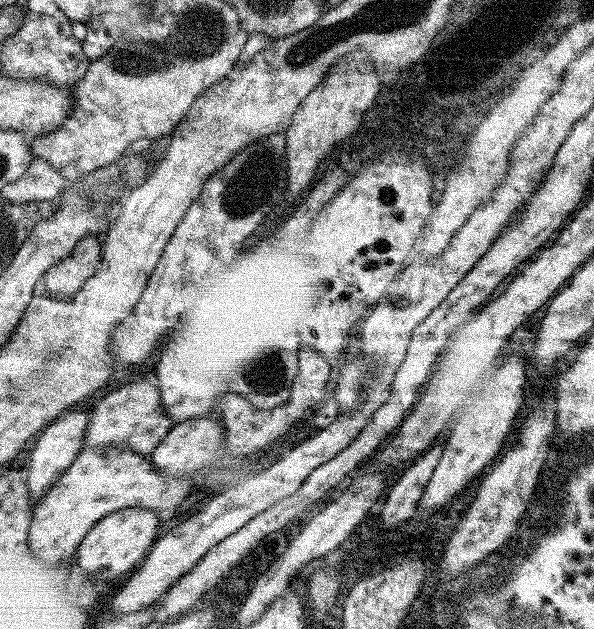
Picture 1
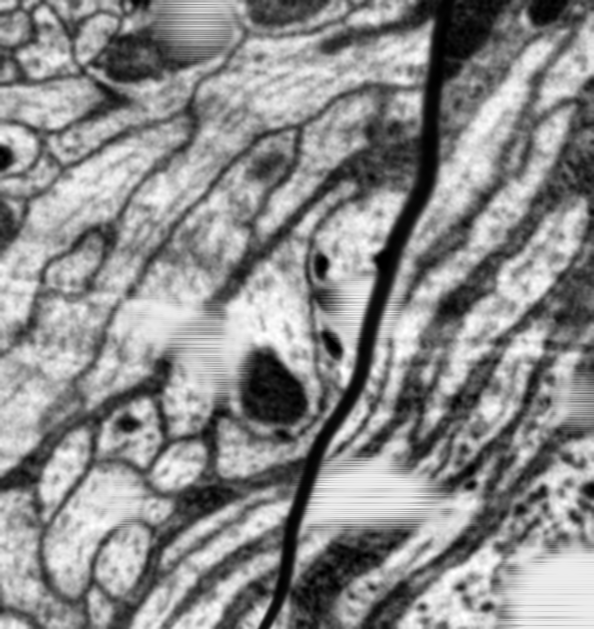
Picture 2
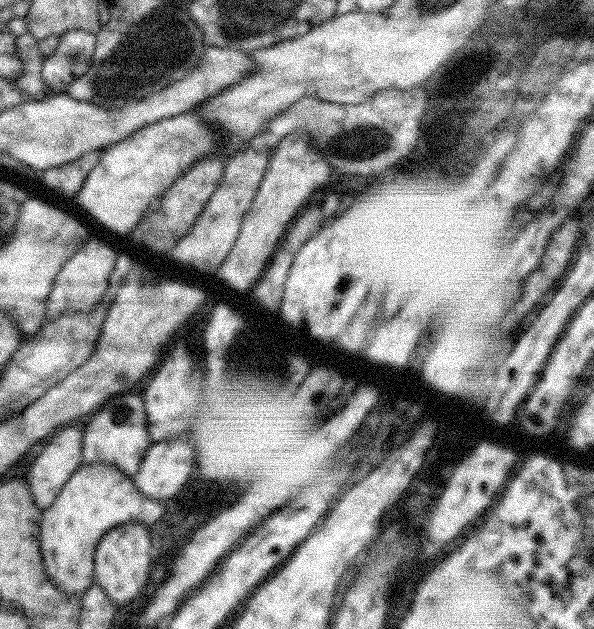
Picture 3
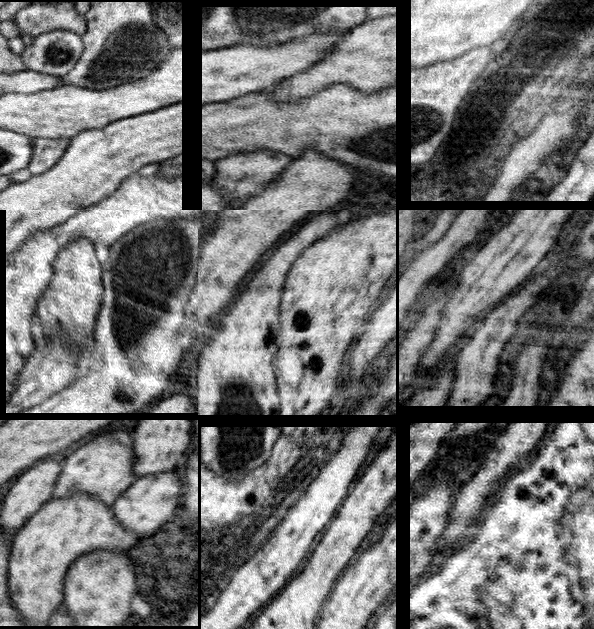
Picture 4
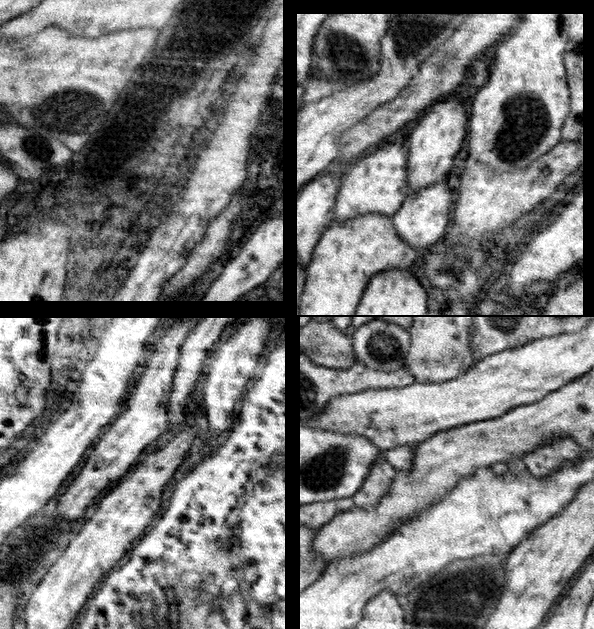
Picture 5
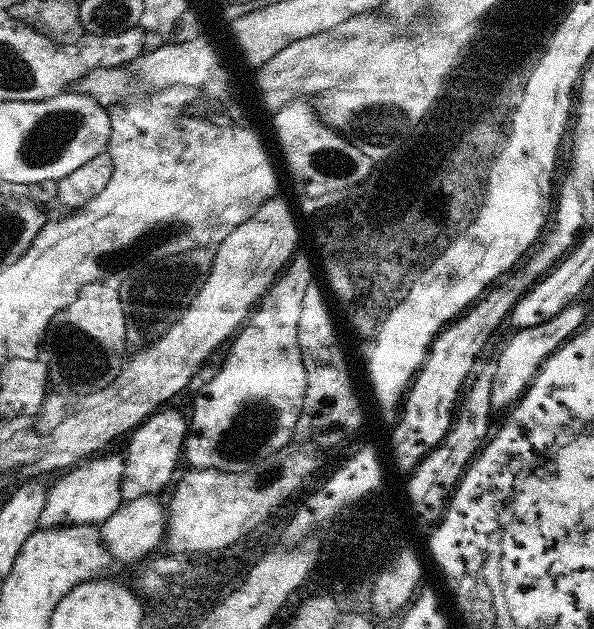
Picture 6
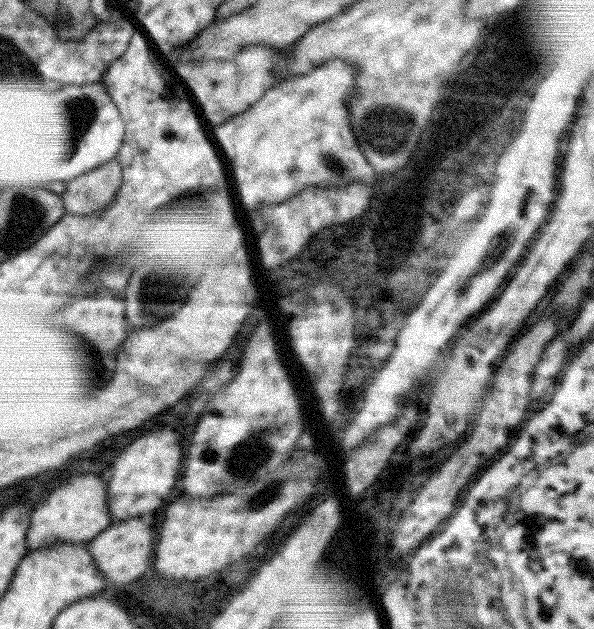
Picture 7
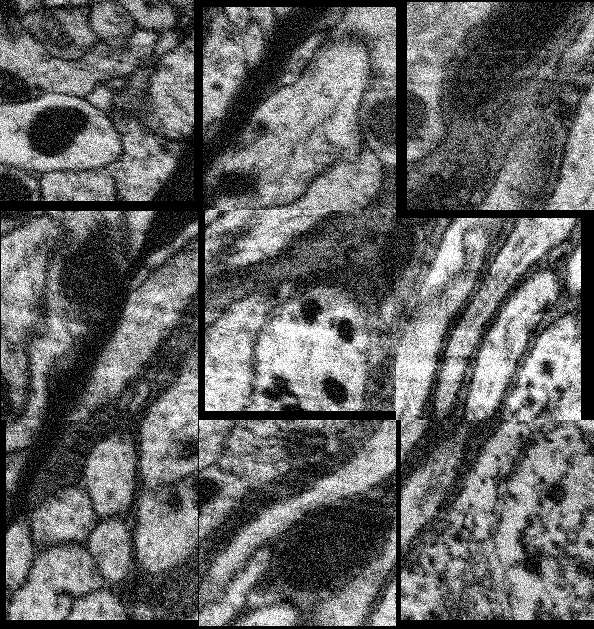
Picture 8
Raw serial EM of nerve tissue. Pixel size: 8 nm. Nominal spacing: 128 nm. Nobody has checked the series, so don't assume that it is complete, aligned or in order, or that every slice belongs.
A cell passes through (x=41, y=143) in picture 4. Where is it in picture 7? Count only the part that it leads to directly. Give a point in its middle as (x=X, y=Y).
(x=94, y=191)

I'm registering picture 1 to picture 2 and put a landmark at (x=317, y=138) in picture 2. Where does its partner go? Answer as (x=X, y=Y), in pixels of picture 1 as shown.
(x=294, y=152)

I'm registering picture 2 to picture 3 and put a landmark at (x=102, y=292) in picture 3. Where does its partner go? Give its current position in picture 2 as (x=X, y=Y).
(x=96, y=296)

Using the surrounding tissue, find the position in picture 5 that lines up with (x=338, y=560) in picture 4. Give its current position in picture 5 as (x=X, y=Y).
(x=53, y=544)

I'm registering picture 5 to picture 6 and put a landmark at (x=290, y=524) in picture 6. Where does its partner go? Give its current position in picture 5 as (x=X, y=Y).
(x=548, y=232)

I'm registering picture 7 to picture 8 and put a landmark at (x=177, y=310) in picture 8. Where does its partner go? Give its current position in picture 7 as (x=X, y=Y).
(x=235, y=303)

